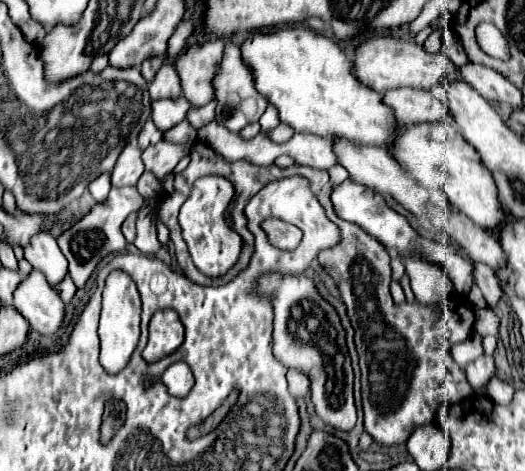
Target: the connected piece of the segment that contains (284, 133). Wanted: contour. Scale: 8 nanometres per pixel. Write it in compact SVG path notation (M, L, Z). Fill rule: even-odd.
M280 124L280 126L276 126L268 136L272 138L272 142L282 144L282 142L288 142L288 140L294 136L294 132L292 132L292 128L288 128L288 124Z

